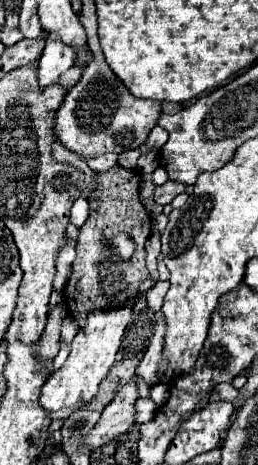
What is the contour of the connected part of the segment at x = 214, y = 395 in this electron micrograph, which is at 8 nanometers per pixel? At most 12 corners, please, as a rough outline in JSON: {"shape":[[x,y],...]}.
{"shape":[[230,383],[216,385],[210,401],[232,401],[238,395]]}

